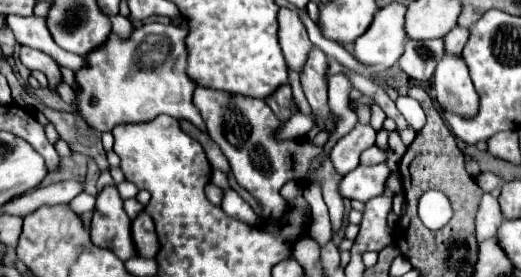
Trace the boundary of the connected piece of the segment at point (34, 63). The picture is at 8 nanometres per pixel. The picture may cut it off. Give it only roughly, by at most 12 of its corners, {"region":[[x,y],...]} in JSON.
{"region":[[22,46],[20,60],[48,76],[50,88],[60,82],[58,64],[40,50]]}

